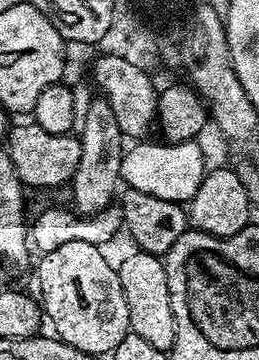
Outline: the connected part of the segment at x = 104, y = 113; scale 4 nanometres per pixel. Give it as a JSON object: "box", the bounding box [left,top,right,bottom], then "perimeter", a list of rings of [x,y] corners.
{"box":[69,95,125,215],"perimeter":[[[99,95],[91,100],[89,112],[85,115],[85,127],[78,130],[77,136],[81,143],[81,163],[77,163],[75,176],[69,182],[70,204],[76,214],[90,215],[112,204],[116,200],[115,188],[121,185],[119,172],[125,152],[125,138],[121,127],[117,127],[117,115],[113,115],[113,107],[106,97]]]}

